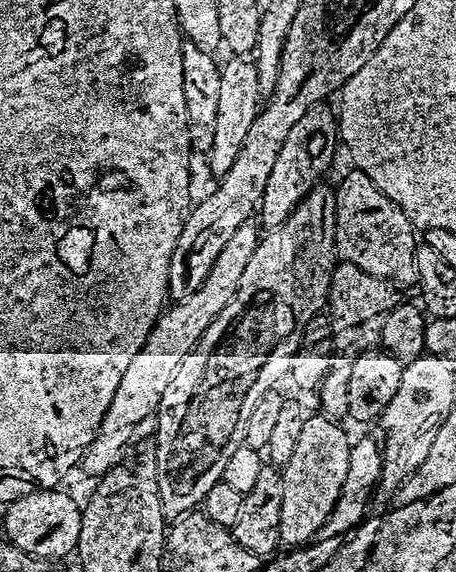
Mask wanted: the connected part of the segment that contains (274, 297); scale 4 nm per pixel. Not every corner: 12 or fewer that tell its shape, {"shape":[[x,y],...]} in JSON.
{"shape":[[337,194],[258,240],[155,414],[192,513],[326,308]]}

